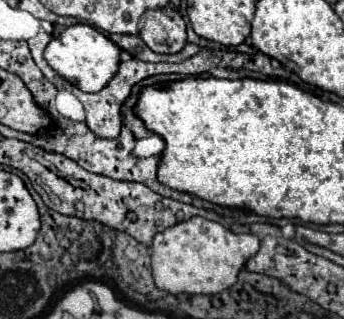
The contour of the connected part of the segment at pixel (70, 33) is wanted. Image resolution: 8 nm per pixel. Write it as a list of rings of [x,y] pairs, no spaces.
[[[75,23],[71,27],[65,27],[57,37],[49,41],[43,55],[57,75],[87,93],[101,91],[101,87],[105,87],[105,83],[109,83],[109,79],[113,77],[113,71],[117,71],[119,63],[119,47],[99,29],[87,23]]]

